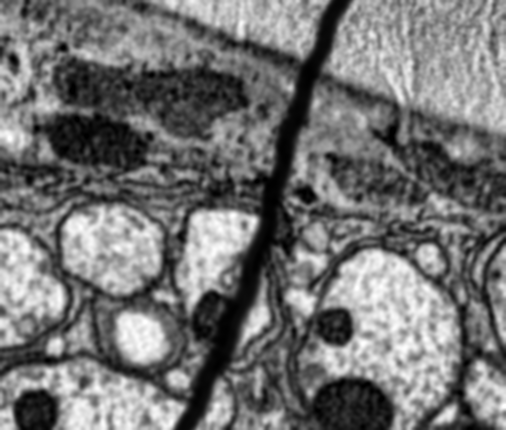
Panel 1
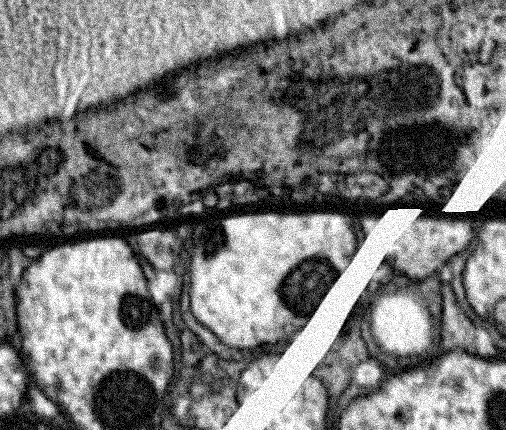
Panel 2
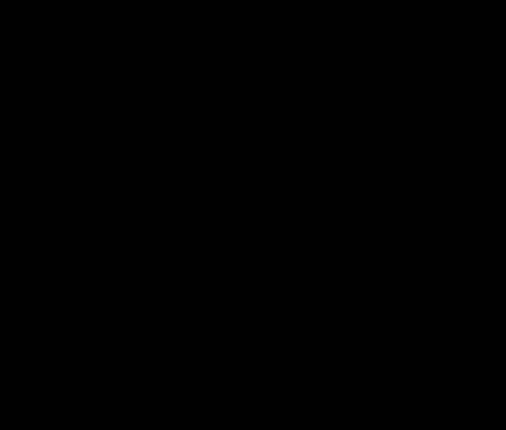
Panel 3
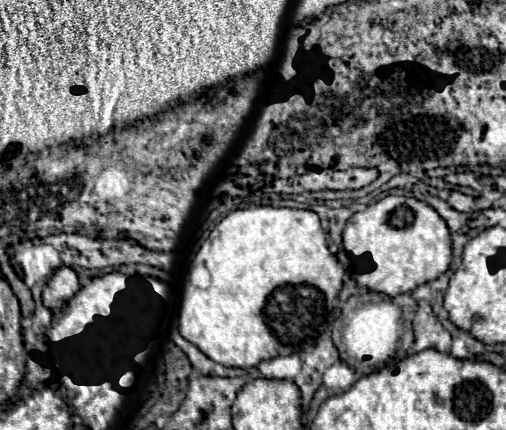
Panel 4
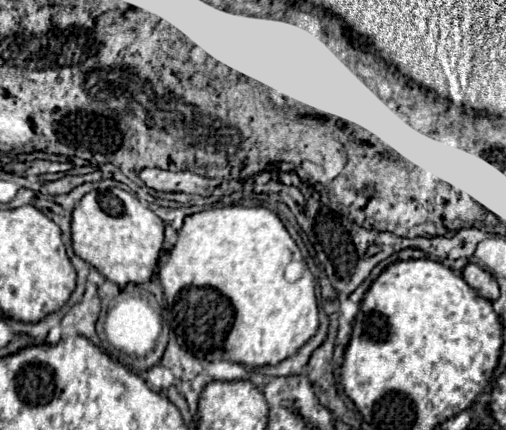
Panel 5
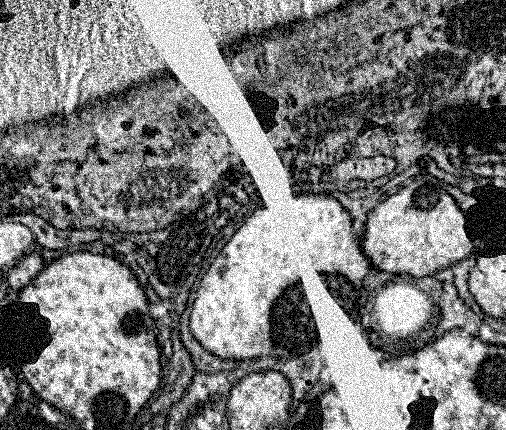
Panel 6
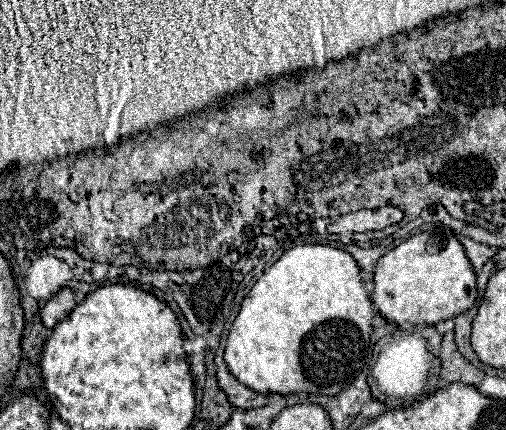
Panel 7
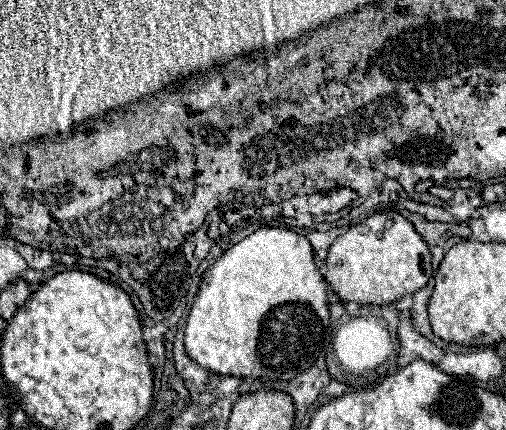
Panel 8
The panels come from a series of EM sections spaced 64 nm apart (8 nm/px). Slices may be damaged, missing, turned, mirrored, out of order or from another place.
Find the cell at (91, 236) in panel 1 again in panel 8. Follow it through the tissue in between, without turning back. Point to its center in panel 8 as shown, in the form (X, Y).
(378, 261)

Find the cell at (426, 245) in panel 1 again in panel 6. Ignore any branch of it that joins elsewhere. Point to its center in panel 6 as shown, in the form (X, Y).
(25, 272)

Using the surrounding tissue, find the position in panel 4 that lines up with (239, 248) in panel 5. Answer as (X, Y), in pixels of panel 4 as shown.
(255, 251)

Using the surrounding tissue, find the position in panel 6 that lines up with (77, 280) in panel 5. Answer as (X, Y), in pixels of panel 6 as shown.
(467, 277)

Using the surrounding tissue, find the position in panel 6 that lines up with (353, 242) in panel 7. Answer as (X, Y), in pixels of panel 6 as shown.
(343, 197)

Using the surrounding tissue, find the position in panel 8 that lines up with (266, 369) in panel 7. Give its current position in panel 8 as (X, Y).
(225, 349)

